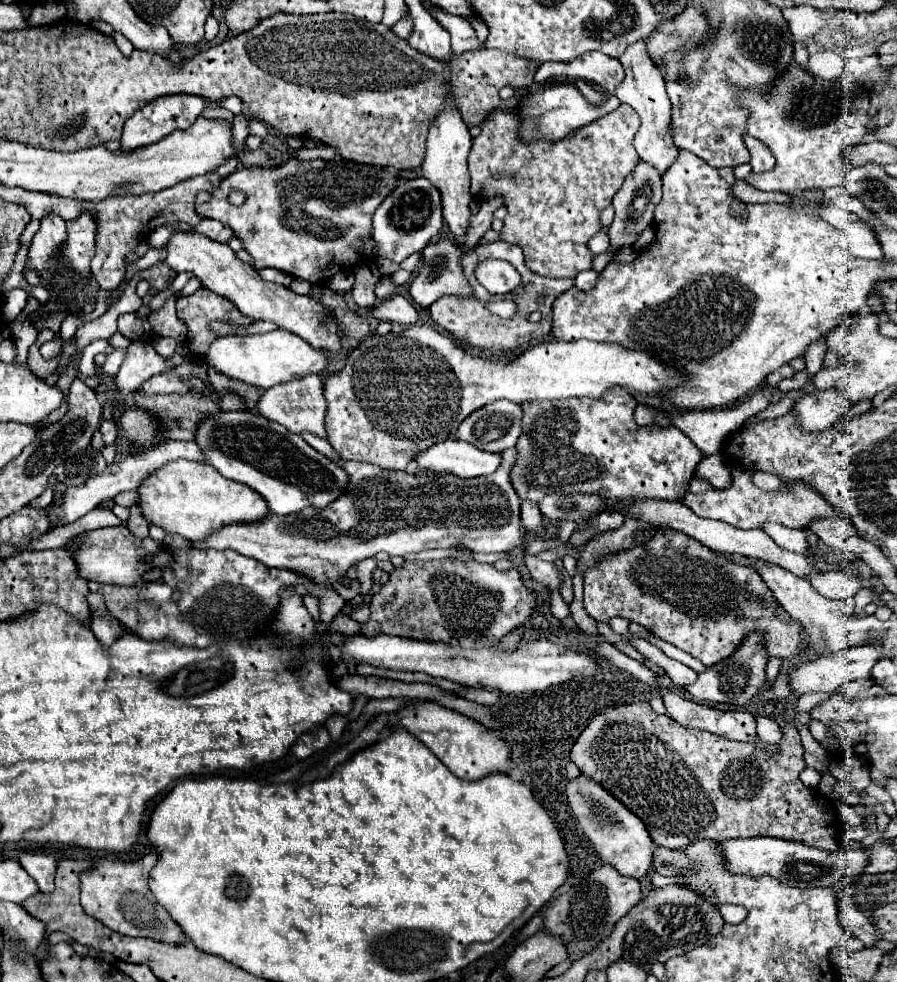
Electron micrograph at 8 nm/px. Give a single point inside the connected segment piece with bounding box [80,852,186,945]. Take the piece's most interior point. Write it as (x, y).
(106, 889)

